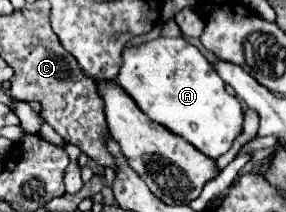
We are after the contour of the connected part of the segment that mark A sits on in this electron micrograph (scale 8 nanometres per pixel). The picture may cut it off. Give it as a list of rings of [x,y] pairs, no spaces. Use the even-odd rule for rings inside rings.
[[[157,38],[137,48],[125,48],[117,84],[133,98],[143,114],[147,114],[153,122],[165,126],[169,132],[185,138],[209,158],[219,158],[221,154],[225,154],[231,148],[233,140],[241,134],[243,110],[239,100],[227,94],[225,82],[217,76],[211,62],[185,38]]]

